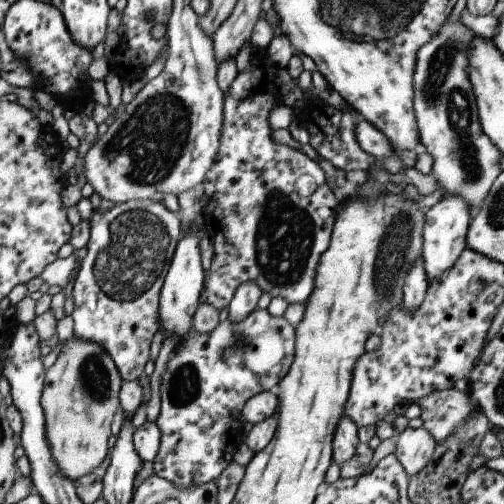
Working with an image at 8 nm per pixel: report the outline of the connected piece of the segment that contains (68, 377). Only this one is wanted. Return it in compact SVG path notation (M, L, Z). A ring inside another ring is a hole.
M67 339L53 364L44 372L40 405L52 459L60 473L74 482L91 472L109 452L109 424L117 410L122 378L111 357L96 342Z

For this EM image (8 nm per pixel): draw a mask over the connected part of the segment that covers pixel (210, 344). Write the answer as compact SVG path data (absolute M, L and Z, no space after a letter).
M254 309L249 316L246 316L241 322L231 324L228 319L219 322L218 325L209 334L199 334L191 327L186 336L181 339L169 356L165 371L161 377L161 384L159 386L160 394L160 411L155 420L155 424L160 430L160 443L157 454L152 460L153 472L170 482L176 489L186 489L209 481L215 481L216 478L224 470L231 461L233 452L237 450L237 446L244 440L245 432L243 431L242 408L243 404L252 396L263 391L274 391L278 382L285 376L289 364L293 362L293 332L292 327L283 317L270 316L267 311Z

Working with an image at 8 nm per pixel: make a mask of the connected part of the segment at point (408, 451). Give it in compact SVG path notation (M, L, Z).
M407 426L397 436L395 443L393 455L409 476L418 473L427 464L436 440L423 426L416 429Z

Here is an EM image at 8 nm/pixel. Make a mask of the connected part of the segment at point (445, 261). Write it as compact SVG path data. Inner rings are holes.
M448 196L439 199L437 203L428 208L424 214L425 224L422 228L422 253L423 265L427 282L438 279L443 273L455 264L461 251L467 248L466 232L470 225L470 210L462 197Z

